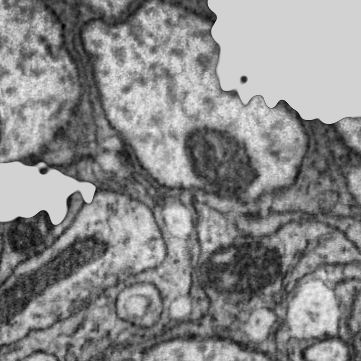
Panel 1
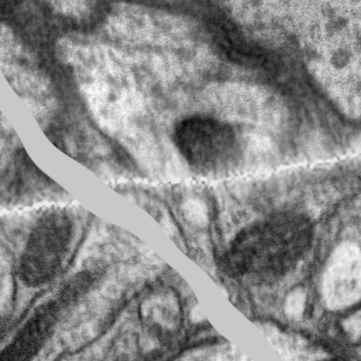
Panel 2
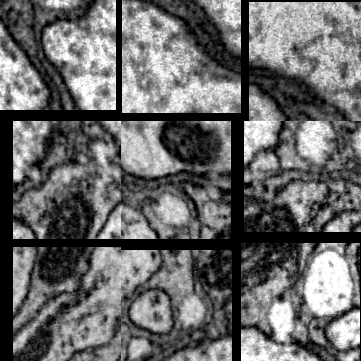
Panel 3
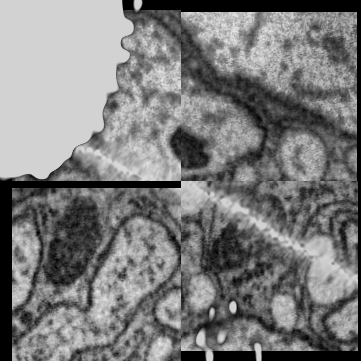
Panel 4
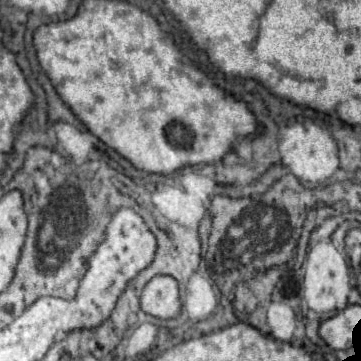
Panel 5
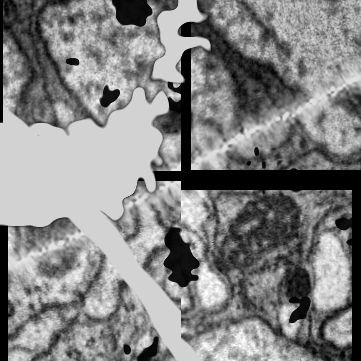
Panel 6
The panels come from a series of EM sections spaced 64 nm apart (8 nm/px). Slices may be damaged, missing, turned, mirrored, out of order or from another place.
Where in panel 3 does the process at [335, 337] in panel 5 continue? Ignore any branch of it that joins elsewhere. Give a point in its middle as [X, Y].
[355, 329]

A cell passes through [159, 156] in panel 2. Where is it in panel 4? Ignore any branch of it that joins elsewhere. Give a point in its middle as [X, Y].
[143, 95]

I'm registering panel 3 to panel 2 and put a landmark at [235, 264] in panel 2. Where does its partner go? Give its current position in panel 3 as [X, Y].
[213, 279]

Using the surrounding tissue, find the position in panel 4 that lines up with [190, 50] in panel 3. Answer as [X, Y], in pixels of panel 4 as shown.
[181, 66]

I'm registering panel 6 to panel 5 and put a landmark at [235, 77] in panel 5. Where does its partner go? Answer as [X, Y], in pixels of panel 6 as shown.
[252, 59]

